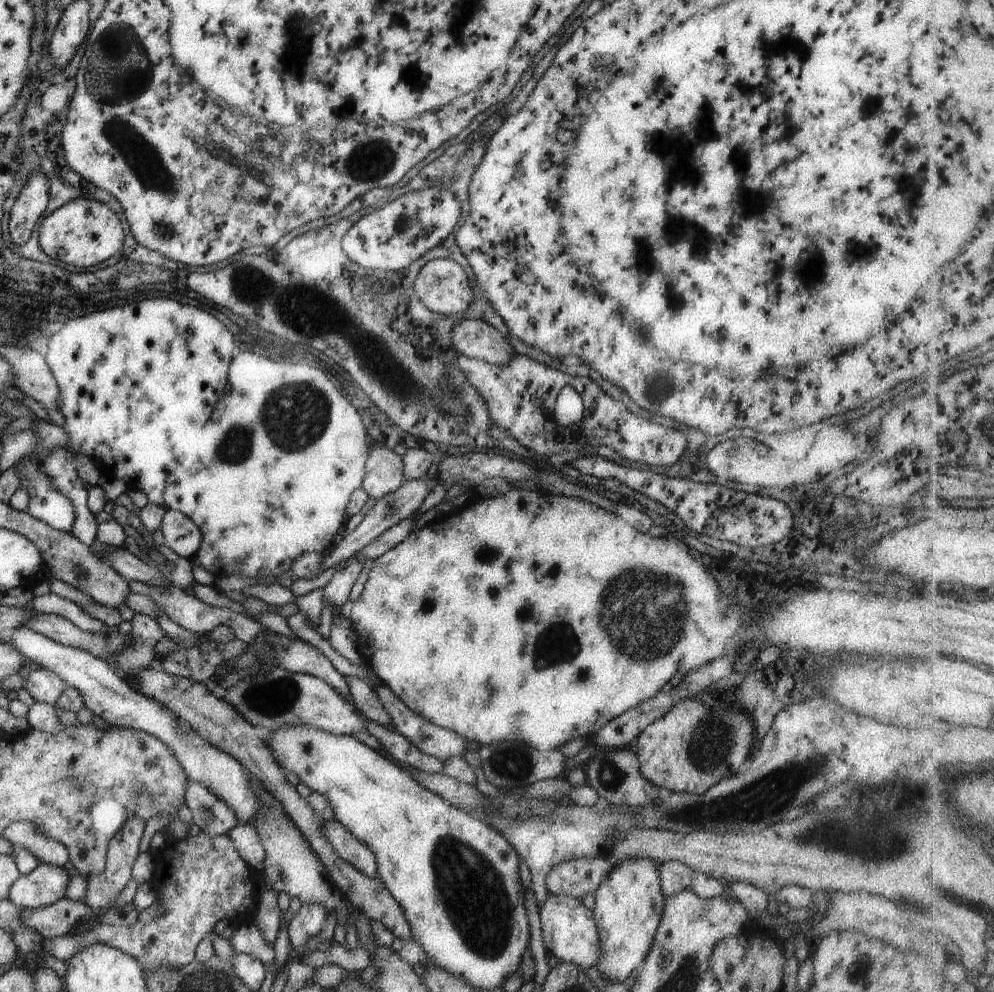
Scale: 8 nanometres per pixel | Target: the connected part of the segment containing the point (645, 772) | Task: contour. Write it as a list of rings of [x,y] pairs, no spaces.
[[[696,696],[675,702],[671,710],[655,718],[636,737],[629,749],[638,762],[639,774],[652,785],[668,792],[701,795],[715,785],[721,776],[729,777],[740,771],[739,766],[747,758],[751,740],[753,740],[753,726],[743,712],[739,712],[737,708],[725,708],[725,706],[705,708]]]

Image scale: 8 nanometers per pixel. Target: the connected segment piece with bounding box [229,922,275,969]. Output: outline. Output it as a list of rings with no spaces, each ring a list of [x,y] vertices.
[[[253,922],[235,926],[235,932],[229,944],[235,953],[249,954],[255,956],[257,960],[263,962],[266,969],[269,964],[273,964],[275,952],[261,937],[259,930]]]

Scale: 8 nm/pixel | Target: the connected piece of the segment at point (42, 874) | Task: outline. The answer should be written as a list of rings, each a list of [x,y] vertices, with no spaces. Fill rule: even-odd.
[[[38,863],[29,874],[21,874],[11,884],[6,898],[19,908],[46,906],[65,896],[70,878],[63,867]]]

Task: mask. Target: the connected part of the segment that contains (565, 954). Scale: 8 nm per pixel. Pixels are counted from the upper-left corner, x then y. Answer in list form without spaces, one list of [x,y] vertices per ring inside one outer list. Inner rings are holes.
[[[549,894],[539,906],[539,920],[543,937],[543,947],[548,955],[555,956],[565,963],[571,962],[578,968],[585,969],[597,964],[599,942],[597,928],[592,912],[587,910],[579,899],[563,894]]]

